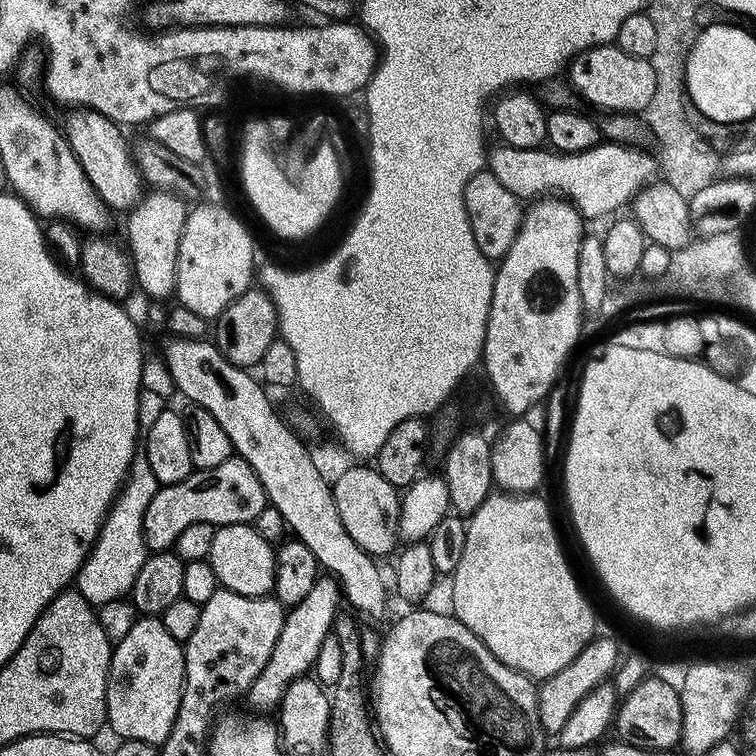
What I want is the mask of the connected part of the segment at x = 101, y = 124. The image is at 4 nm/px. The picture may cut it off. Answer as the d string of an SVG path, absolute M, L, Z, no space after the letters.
M76 106L69 112L72 113L62 123L62 131L74 158L78 158L86 178L90 178L90 186L98 190L102 202L106 202L109 209L116 211L117 208L124 214L135 208L142 199L146 184L140 174L140 165L134 159L133 149L130 144L128 148L123 134L120 133L123 132L121 125L115 124L92 108Z

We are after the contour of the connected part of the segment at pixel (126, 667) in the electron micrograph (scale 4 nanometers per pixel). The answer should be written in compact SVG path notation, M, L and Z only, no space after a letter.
M140 616L129 626L124 632L124 637L120 641L115 641L112 649L112 661L108 664L108 685L106 686L106 717L107 727L113 728L120 735L121 741L137 740L138 742L150 742L157 746L164 744L166 738L170 734L170 730L174 726L174 718L178 718L178 706L182 702L182 694L184 693L184 644L179 640L175 640L166 630L163 619L155 616Z

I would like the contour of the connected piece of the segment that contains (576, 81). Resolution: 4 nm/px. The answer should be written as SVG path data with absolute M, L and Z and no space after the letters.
M615 43L600 44L597 48L579 52L567 65L567 72L566 80L573 93L586 103L601 108L604 114L643 113L653 97L655 78L650 60L634 58L634 54L626 54Z

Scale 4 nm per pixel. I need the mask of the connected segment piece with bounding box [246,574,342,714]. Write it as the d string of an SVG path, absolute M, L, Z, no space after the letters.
M321 575L310 586L310 594L302 602L291 605L287 609L282 626L282 634L278 634L278 642L274 642L274 650L270 662L262 666L262 674L254 678L252 687L246 693L246 701L260 714L279 709L280 700L284 697L286 686L300 676L309 675L315 669L318 650L322 650L322 642L332 631L337 612L342 608L342 589L331 575Z

